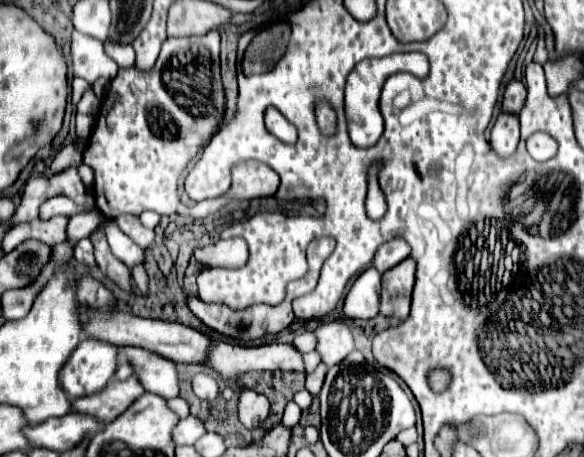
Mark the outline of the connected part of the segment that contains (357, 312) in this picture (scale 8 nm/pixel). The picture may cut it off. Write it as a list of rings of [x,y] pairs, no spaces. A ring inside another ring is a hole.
[[[374,268],[364,270],[344,298],[344,314],[350,318],[370,320],[378,314],[380,304],[380,274]]]

